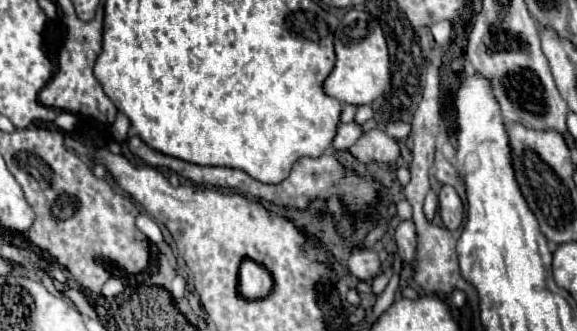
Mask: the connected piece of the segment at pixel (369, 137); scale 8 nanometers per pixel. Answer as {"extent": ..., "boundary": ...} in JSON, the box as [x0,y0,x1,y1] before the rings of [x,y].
{"extent":[350,131,400,163],"boundary":[[[368,131],[350,147],[350,153],[360,163],[392,163],[398,159],[400,149],[398,143],[382,131]]]}

